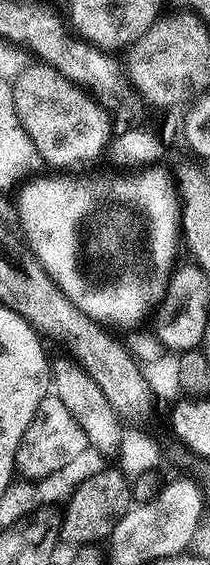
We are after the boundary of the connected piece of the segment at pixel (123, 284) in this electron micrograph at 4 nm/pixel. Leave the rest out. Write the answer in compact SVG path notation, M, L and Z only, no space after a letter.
M137 171L141 172L127 172L124 176L115 172L106 176L99 172L88 180L73 181L71 192L67 192L65 177L43 176L40 180L29 181L19 192L19 224L31 243L34 259L44 268L55 264L59 274L69 274L65 280L71 282L71 290L95 290L95 323L102 326L116 324L119 328L131 328L147 315L148 319L162 302L177 264L175 243L180 243L181 236L176 231L176 220L181 208L177 203L176 185L171 185L159 172L153 173L151 180L147 180L143 173L146 171Z

